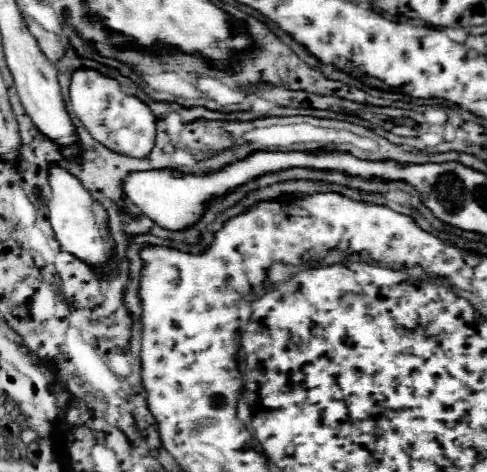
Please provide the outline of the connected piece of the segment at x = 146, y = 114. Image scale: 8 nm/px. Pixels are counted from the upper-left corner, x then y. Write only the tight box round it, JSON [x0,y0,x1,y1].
[70,69,156,159]

